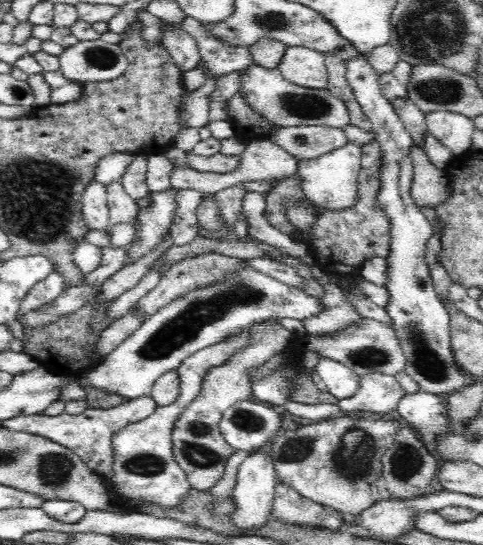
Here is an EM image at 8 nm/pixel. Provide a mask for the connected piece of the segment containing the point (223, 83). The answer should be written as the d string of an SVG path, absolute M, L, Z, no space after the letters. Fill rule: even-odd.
M245 70L232 71L231 73L222 75L218 79L210 103L210 121L229 120L229 114L227 114L227 101L229 101L234 94L241 91L241 73L245 73Z

